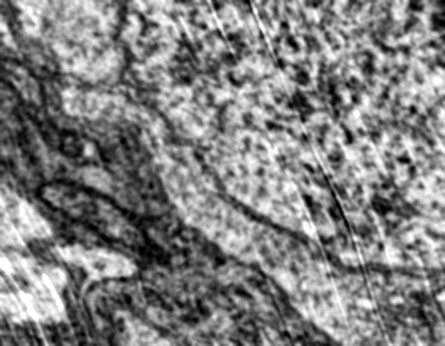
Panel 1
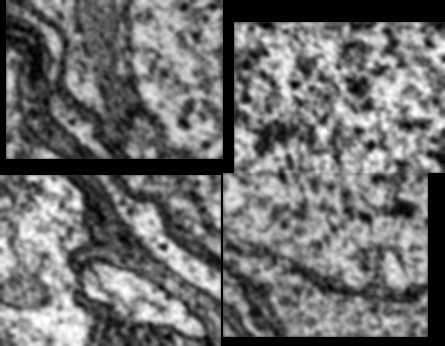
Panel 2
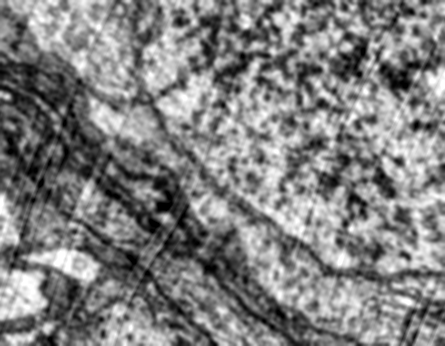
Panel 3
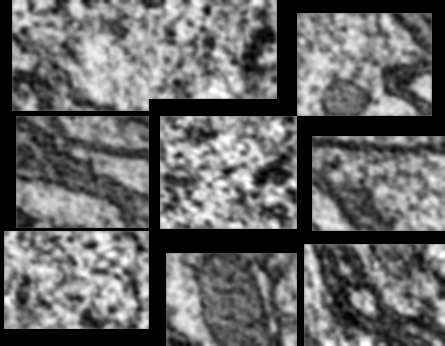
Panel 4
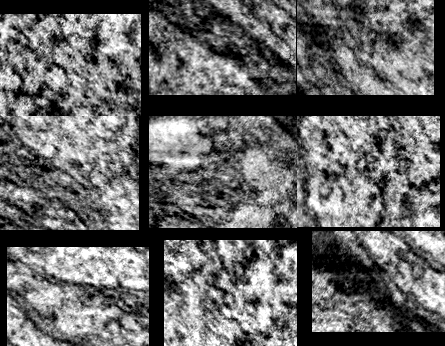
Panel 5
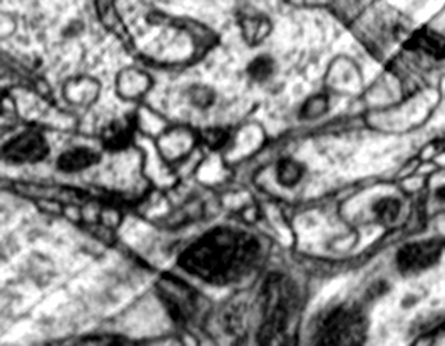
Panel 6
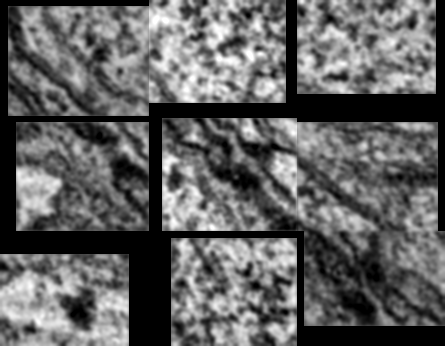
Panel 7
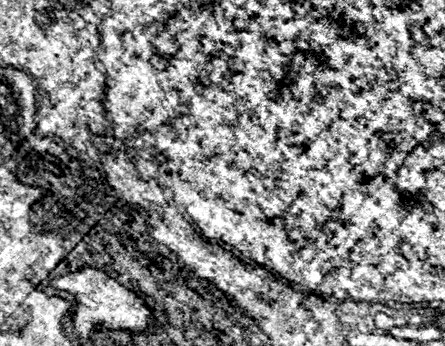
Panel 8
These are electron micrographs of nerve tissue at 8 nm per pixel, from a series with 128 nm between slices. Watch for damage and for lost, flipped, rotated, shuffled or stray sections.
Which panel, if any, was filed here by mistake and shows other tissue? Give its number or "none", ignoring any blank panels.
6

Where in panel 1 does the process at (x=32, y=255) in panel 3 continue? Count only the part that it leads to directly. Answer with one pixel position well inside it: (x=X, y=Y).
(x=100, y=264)

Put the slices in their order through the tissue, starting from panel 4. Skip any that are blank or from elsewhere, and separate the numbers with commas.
4, 2, 8, 1, 3, 7, 5

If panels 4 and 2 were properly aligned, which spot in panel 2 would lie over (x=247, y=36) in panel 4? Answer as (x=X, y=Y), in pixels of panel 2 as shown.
(x=388, y=206)

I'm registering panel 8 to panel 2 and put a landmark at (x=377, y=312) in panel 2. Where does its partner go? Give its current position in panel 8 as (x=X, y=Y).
(x=395, y=319)

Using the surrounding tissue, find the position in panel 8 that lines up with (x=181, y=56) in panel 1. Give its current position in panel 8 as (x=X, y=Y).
(x=153, y=81)

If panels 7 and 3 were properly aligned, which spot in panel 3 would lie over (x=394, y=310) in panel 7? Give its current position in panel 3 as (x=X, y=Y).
(x=106, y=175)

